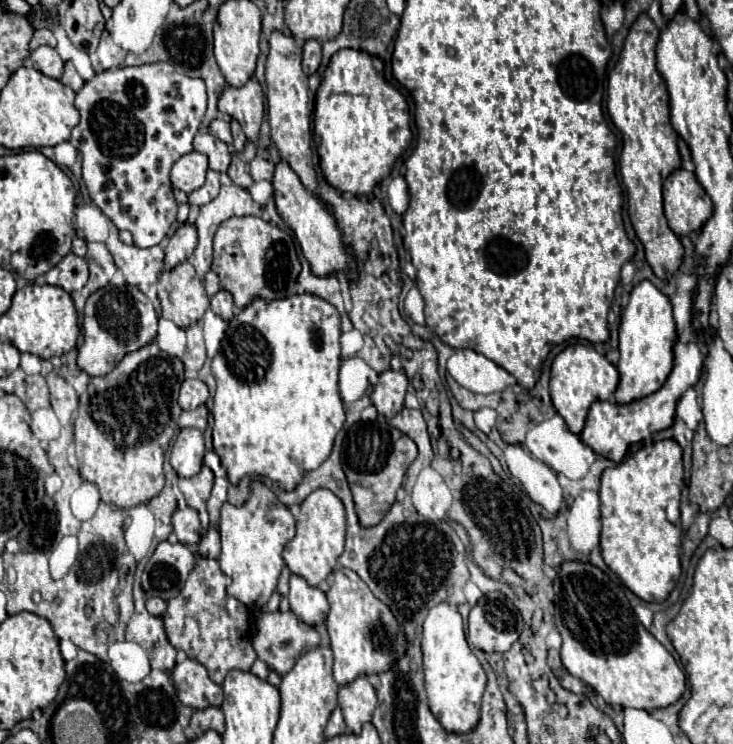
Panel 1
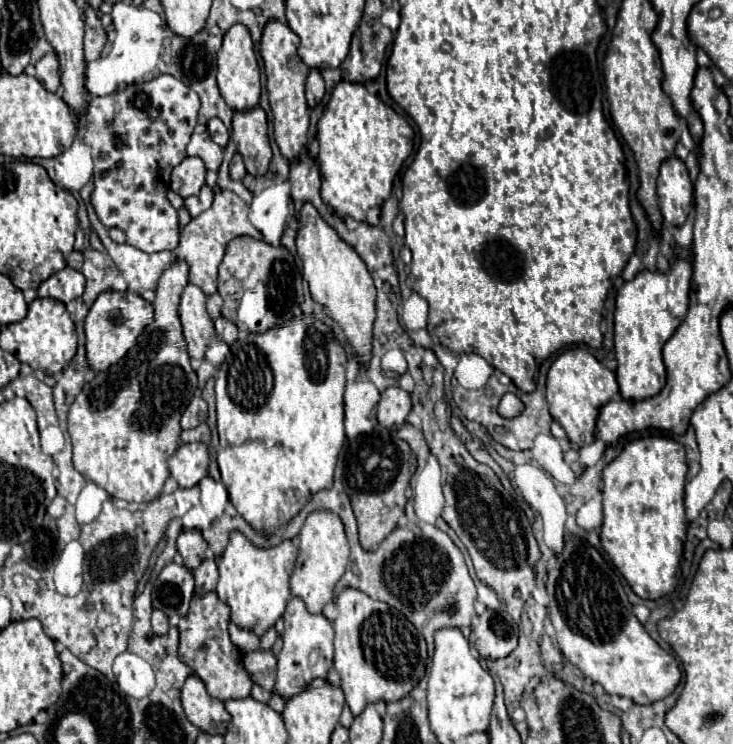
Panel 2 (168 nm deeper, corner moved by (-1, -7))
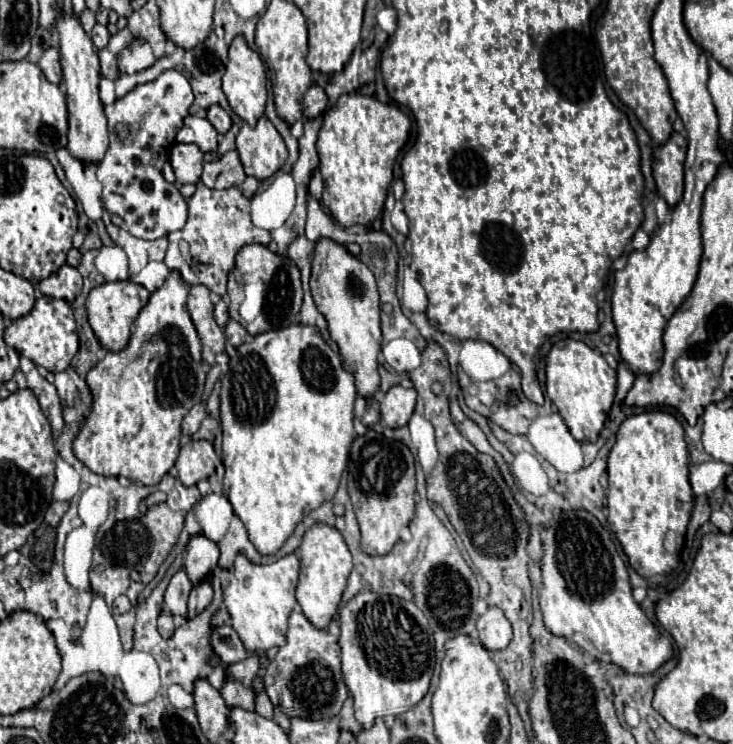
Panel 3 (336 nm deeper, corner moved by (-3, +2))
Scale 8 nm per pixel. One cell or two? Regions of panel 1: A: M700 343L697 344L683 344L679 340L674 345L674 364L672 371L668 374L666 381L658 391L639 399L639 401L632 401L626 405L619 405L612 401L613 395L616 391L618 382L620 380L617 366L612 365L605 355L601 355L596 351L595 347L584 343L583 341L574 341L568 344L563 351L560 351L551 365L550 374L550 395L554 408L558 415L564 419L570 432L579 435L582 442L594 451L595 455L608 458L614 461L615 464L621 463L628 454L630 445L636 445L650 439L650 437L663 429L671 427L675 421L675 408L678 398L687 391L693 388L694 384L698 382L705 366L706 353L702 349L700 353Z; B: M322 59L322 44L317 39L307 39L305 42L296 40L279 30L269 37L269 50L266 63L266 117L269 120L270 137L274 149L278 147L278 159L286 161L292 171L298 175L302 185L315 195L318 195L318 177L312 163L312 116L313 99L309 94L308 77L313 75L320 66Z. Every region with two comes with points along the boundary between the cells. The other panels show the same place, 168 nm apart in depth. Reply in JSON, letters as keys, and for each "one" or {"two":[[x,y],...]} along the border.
{"A":{"two":[[611,400],[596,400],[589,407],[579,434]]},"B":{"two":[[302,43],[300,65],[301,69],[308,76]]}}

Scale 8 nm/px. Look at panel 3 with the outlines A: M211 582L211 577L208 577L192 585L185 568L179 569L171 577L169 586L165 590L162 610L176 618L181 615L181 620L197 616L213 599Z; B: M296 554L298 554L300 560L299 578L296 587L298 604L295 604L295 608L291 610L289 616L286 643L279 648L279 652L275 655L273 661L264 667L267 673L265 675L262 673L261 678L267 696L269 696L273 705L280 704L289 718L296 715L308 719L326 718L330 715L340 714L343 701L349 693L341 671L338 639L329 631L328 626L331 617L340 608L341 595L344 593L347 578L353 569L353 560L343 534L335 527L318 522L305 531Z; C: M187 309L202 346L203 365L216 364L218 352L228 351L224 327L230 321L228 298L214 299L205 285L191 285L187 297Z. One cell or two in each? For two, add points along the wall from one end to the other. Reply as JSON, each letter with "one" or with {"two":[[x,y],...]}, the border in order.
{"A":{"two":[[194,585],[190,589],[187,598],[188,617]]},"B":{"two":[[298,603],[302,612],[317,626],[327,628]]},"C":{"two":[[215,299],[213,302],[213,317],[223,328]]}}

